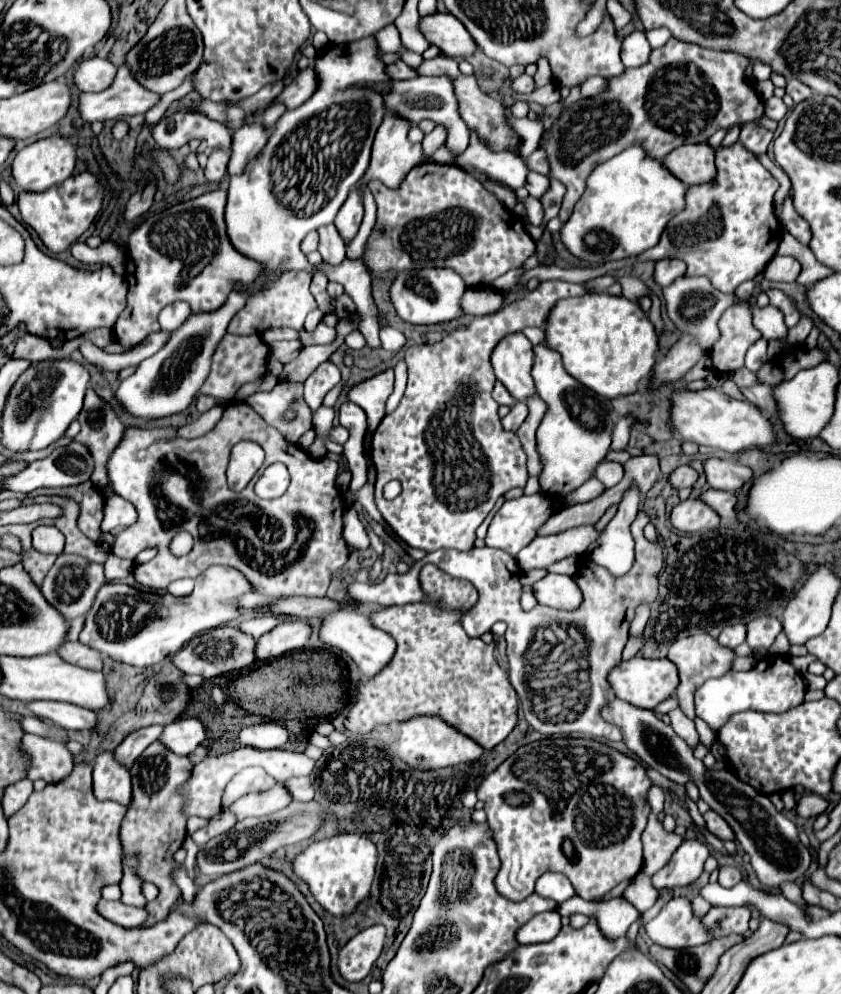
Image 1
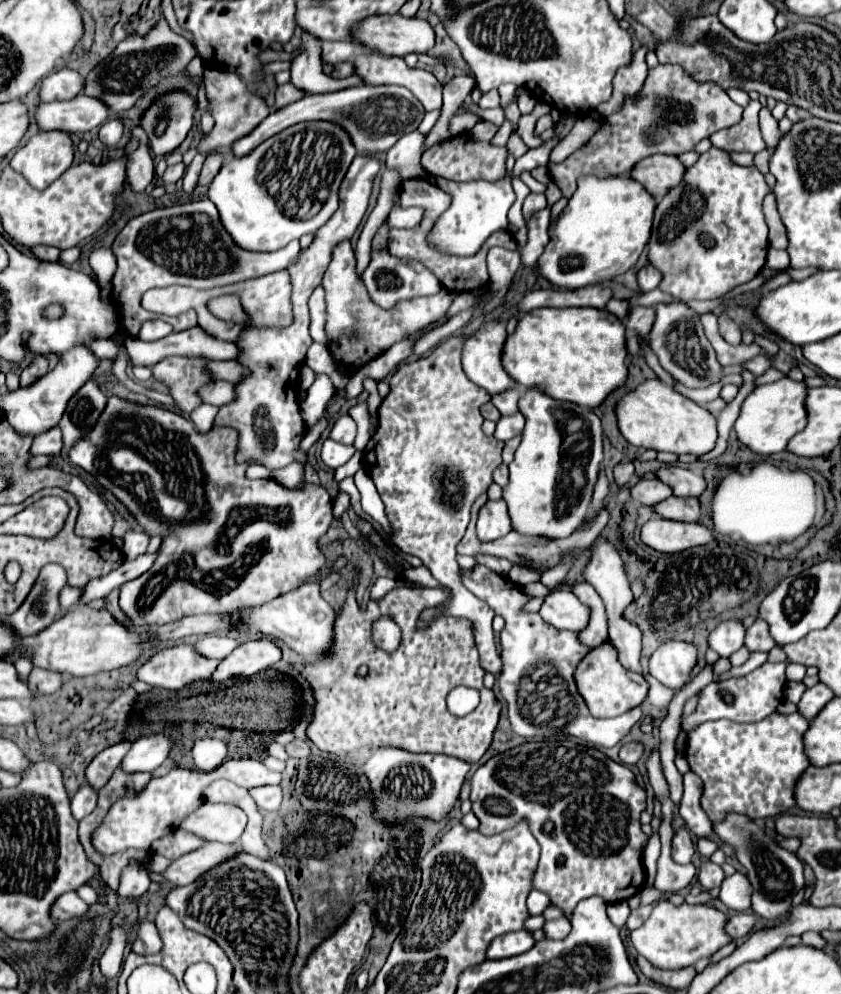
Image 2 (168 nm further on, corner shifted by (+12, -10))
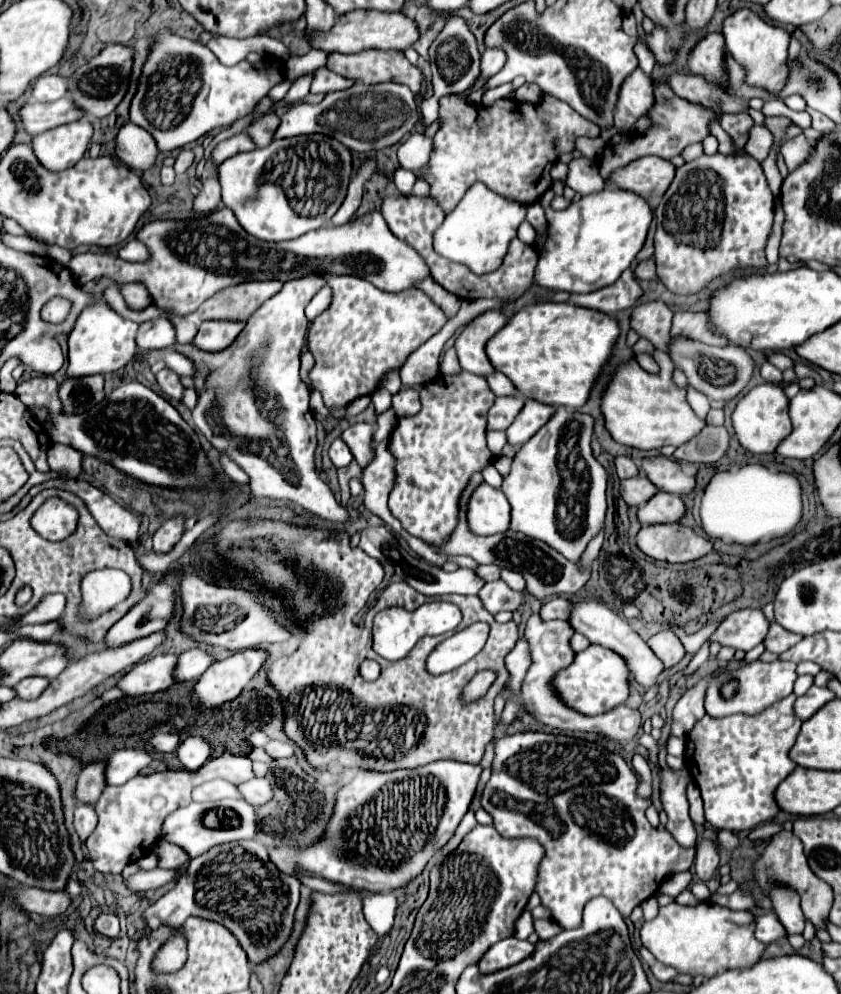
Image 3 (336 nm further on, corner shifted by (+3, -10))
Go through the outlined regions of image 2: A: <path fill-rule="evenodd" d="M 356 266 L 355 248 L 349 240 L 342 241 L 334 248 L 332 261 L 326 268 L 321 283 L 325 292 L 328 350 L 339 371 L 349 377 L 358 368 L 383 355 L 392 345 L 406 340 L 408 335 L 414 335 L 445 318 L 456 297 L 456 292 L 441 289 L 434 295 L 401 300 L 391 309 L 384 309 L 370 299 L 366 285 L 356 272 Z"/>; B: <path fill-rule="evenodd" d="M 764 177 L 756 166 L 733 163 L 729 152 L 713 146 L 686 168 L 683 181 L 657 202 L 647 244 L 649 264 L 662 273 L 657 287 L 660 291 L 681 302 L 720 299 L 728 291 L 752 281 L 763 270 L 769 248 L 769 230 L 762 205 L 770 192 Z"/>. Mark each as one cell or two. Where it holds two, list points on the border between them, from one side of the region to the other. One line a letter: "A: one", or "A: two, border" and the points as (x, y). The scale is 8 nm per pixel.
A: one
B: one

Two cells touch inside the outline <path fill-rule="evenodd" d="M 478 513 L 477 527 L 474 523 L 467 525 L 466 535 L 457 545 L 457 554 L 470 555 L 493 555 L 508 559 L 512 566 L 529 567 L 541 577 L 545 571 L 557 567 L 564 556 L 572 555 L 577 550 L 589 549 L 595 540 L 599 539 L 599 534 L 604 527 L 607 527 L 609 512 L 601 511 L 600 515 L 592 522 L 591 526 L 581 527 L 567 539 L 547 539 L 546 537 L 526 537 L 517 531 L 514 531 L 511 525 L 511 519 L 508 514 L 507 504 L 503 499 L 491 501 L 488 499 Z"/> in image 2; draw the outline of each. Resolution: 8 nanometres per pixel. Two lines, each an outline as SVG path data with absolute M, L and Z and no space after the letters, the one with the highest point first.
M488 499L479 512L477 536L480 542L494 541L513 531L508 507L503 499Z
M608 510L601 511L591 526L578 528L571 537L567 537L564 540L547 539L546 537L526 537L513 530L511 533L507 533L504 537L500 537L494 541L480 542L479 536L477 536L477 527L474 527L474 523L470 523L470 525L467 525L466 535L464 535L464 538L457 545L457 554L470 555L472 557L475 557L475 555L503 557L504 559L508 559L512 563L512 566L529 567L529 569L533 569L541 577L545 571L557 567L564 556L572 555L577 550L583 551L589 549L593 545L593 542L599 539L602 529L607 527L608 518Z

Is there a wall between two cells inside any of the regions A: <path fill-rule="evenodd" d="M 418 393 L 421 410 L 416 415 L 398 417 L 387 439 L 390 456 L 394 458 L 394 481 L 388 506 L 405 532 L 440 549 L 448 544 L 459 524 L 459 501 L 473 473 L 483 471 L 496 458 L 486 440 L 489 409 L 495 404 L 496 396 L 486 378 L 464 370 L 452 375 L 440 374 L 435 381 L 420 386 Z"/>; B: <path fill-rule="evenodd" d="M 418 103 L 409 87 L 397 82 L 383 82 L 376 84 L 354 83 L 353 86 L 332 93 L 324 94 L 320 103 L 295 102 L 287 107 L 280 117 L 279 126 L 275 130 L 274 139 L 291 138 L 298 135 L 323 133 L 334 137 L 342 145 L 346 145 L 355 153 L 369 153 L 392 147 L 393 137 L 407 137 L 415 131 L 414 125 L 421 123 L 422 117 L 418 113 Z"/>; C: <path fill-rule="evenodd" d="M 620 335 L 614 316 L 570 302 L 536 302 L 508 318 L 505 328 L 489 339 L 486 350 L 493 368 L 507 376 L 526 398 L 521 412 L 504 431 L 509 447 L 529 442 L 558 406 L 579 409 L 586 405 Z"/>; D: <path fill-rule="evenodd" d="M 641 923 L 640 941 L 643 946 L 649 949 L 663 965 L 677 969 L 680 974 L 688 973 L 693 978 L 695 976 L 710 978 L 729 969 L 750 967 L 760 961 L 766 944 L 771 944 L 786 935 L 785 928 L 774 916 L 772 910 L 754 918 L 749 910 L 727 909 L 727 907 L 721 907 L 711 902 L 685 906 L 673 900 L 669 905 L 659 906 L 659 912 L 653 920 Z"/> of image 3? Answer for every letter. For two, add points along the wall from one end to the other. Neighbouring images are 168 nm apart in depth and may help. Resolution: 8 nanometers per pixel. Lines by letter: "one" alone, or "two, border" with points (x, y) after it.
A: one
B: one
C: two, border (526, 398), (534, 398), (556, 407)
D: two, border (754, 918), (753, 935), (765, 944)

